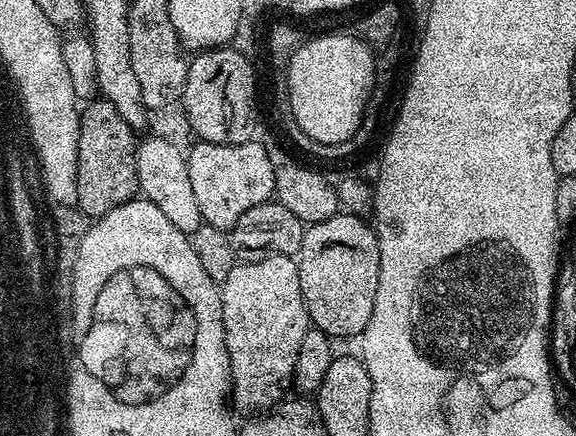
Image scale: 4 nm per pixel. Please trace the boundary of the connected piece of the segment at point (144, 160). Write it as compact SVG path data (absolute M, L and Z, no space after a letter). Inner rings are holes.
M162 137L139 140L136 171L141 196L160 207L160 211L164 211L164 216L172 222L172 227L176 227L181 233L193 235L203 225L200 207L196 204L196 195L188 180L186 153L183 150L178 150L172 142L165 141Z

